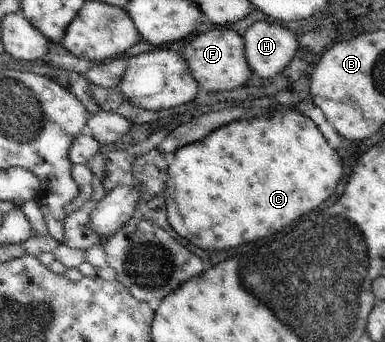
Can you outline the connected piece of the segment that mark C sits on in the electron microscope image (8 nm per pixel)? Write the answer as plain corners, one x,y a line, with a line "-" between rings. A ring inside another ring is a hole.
296,110
277,111
267,117
252,116
254,119
244,119
244,121
236,121
236,123
229,123
222,126
222,129
210,132
206,137
206,143
204,141
194,142
188,144
183,148
180,148
175,152
174,163
168,167
168,175
166,180
165,191
165,210
167,211
167,220
171,225
171,228
184,239
188,239
190,243
194,243
196,247
202,249
236,249
240,245
246,245
246,243
256,243
260,239
268,239
276,233
280,233
282,229
290,227
294,221
298,221
302,215
308,215
310,211
314,211
318,205
330,205
330,201
334,199
336,193
336,187
338,183
342,181
342,175
344,175
344,169
342,168
342,158
340,153
336,153
332,147
328,144
326,138
320,129
314,124
314,121
304,114
301,115

